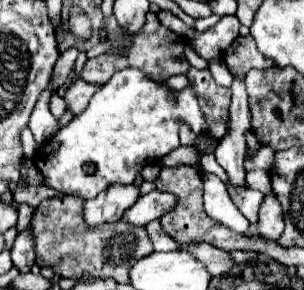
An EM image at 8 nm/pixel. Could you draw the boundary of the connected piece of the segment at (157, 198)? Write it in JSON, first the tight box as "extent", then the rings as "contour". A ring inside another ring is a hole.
{"extent":[124,190,178,226],"contour":[[[152,190],[150,194],[144,194],[130,210],[128,214],[124,214],[124,220],[136,224],[136,226],[146,226],[148,222],[162,218],[164,214],[168,214],[170,210],[174,210],[174,206],[178,204],[178,198],[172,196],[170,192],[160,192],[160,190]]]}

